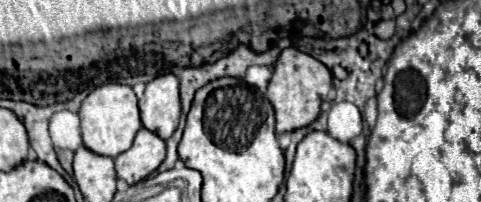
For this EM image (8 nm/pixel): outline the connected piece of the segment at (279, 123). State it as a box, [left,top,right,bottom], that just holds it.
[268,48,332,134]

